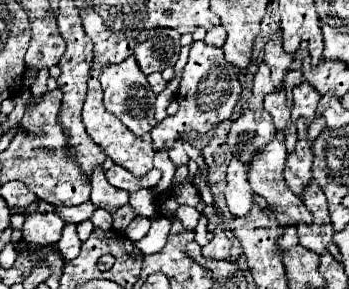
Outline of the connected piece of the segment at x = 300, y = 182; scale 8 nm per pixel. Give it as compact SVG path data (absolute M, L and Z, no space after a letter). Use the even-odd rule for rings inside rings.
M298 123L298 141L292 153L286 155L286 183L290 187L290 191L294 191L296 195L302 195L302 189L312 181L312 149L310 143L306 139L306 123L300 125Z

